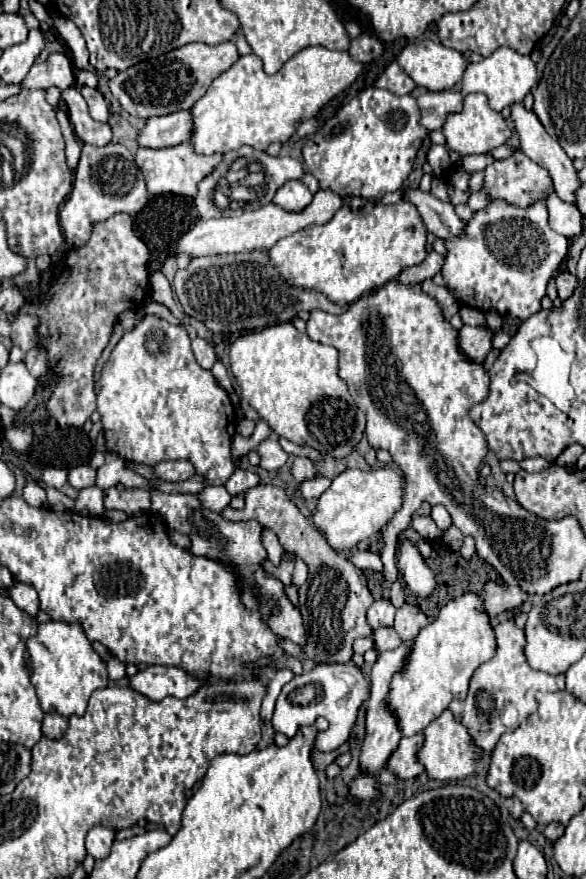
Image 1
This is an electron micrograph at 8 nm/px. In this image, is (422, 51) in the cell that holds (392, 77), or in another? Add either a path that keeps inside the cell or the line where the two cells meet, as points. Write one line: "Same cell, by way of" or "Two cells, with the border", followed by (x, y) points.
Two cells, with the border (396, 61), (397, 64), (400, 64), (401, 68), (403, 68), (403, 70), (415, 81), (415, 84), (417, 84), (419, 90)

